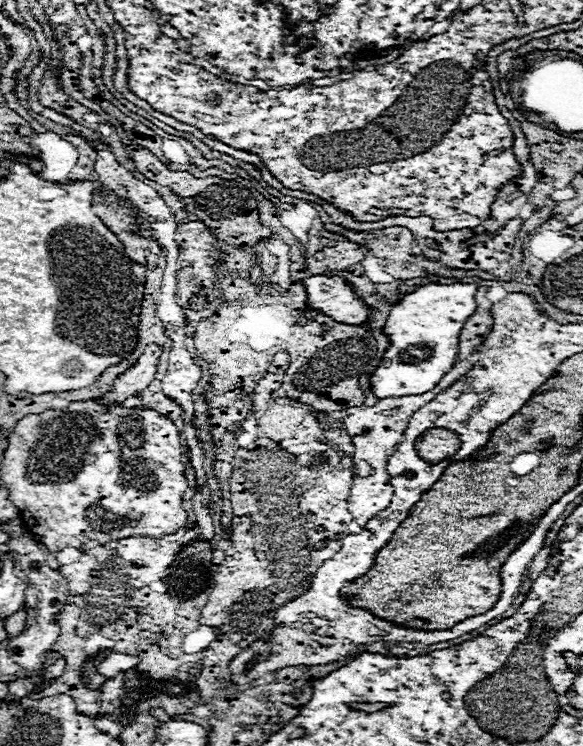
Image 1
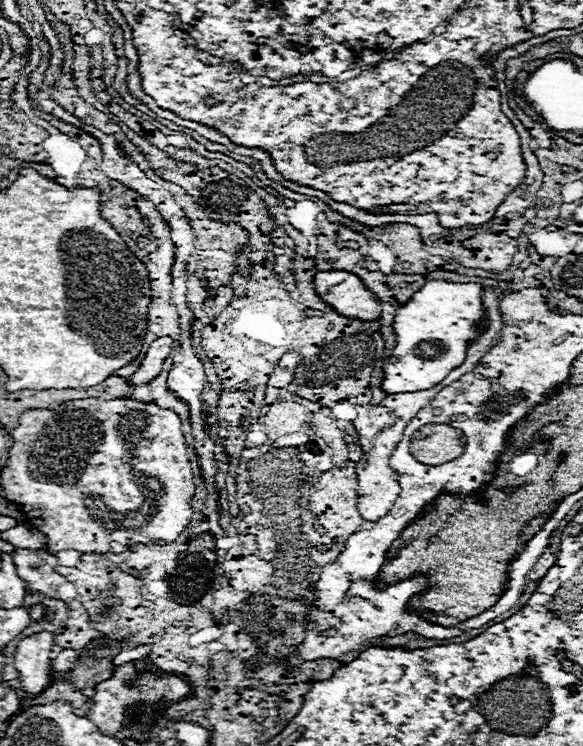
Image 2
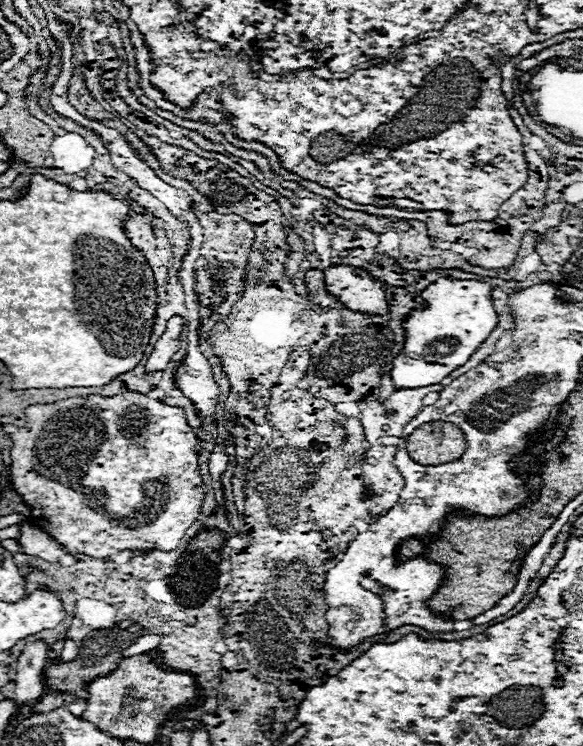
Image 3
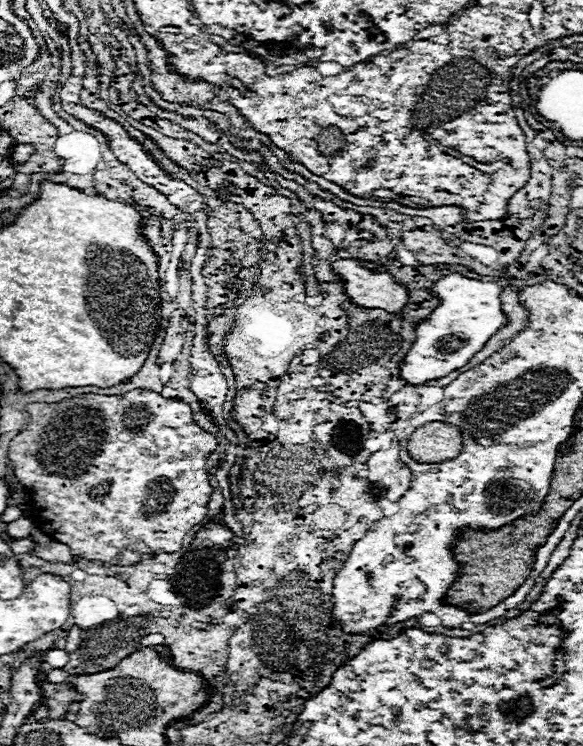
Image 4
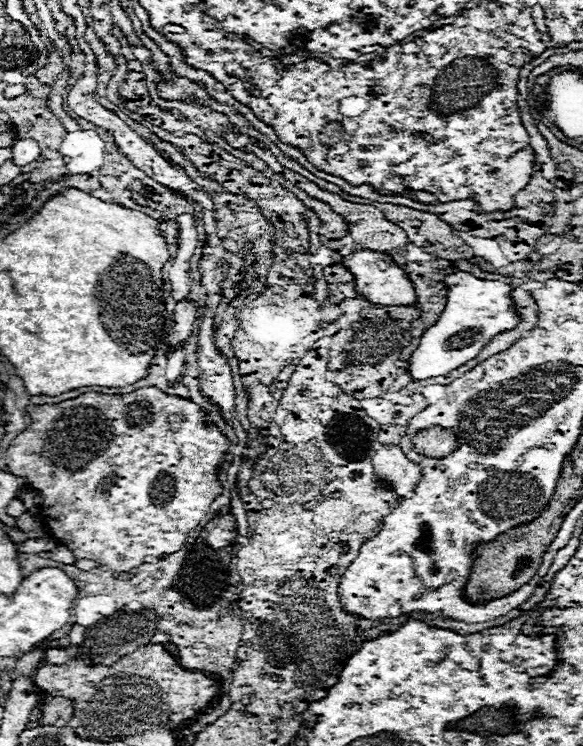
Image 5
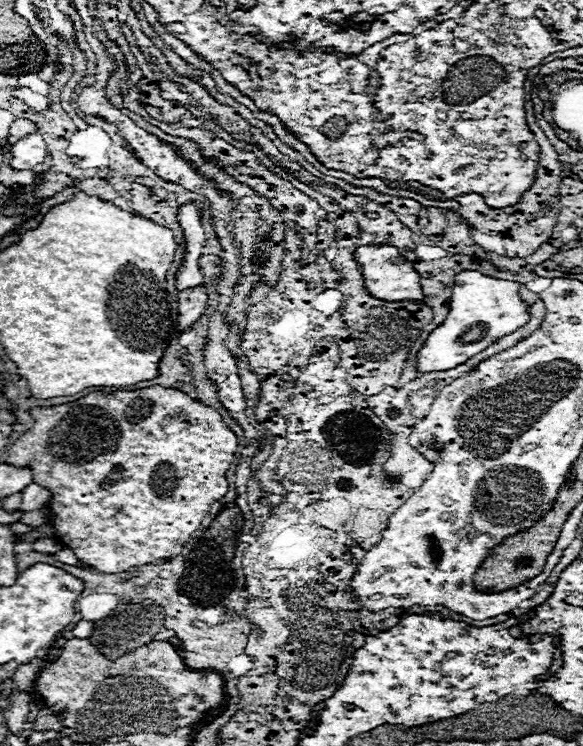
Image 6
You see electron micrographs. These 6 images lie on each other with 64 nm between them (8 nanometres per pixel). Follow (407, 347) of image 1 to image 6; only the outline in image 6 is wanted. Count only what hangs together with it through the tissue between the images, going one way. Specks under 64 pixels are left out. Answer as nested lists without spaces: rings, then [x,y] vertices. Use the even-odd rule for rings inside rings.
[[[464,270],[456,274],[456,284],[452,288],[450,298],[450,314],[424,342],[420,348],[416,360],[418,360],[418,372],[438,372],[438,370],[450,370],[474,354],[486,350],[490,344],[494,344],[502,334],[512,334],[518,330],[518,326],[524,326],[530,320],[530,312],[526,302],[520,298],[520,284],[486,276],[478,270]]]

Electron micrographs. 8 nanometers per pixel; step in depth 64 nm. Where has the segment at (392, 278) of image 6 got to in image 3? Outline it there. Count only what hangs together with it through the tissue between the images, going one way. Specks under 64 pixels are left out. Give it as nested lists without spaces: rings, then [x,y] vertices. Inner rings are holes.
[[[348,264],[328,266],[324,270],[326,290],[340,298],[340,302],[356,312],[366,314],[388,314],[386,286],[372,278],[366,270]]]

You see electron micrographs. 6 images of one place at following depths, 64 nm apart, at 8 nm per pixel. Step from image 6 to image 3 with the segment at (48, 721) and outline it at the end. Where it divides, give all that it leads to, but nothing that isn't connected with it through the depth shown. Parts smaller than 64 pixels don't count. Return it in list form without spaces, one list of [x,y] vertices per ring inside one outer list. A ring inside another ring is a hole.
[[[132,624],[128,630],[120,630],[118,626],[112,628],[102,628],[102,630],[94,630],[86,636],[86,640],[80,648],[80,654],[66,664],[52,664],[50,668],[46,668],[46,690],[50,692],[70,692],[76,694],[78,698],[88,698],[86,692],[86,684],[90,680],[94,680],[96,676],[104,676],[110,674],[110,670],[116,670],[120,660],[122,660],[122,652],[132,646],[138,638],[142,636],[142,628],[140,624]]]

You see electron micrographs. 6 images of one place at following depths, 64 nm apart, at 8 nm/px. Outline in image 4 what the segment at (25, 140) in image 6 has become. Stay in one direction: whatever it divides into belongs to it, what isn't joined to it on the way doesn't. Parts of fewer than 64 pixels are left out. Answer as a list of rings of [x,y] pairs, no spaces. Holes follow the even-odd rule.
[[[18,144],[14,150],[12,150],[12,164],[24,164],[28,162],[28,158],[34,154],[34,146],[32,144]]]

